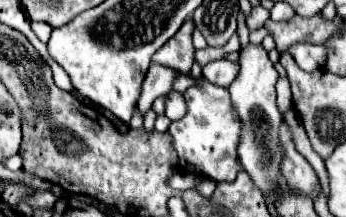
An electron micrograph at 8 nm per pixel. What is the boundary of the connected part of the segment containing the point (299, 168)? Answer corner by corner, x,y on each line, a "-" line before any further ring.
282,124
280,138
284,144
284,160
282,160
282,176
292,192
304,192
310,200
314,200
320,194
320,182
314,172
314,168
308,164
308,160
296,152
294,142
290,138
288,128

